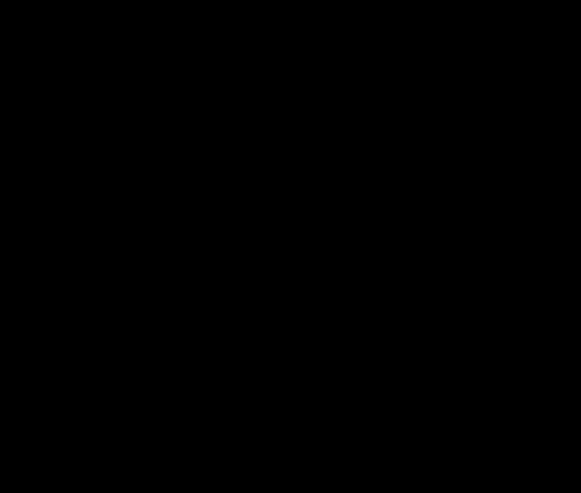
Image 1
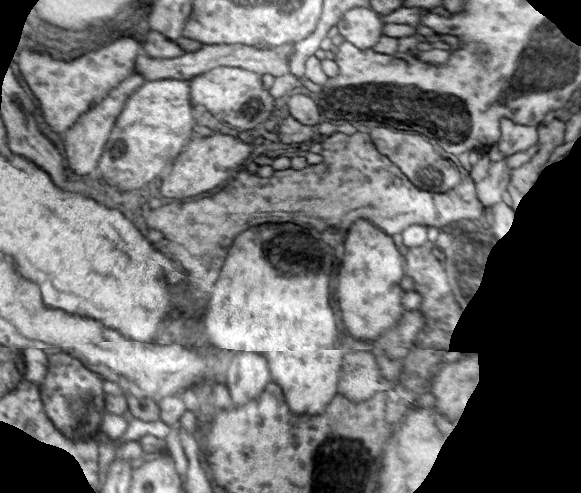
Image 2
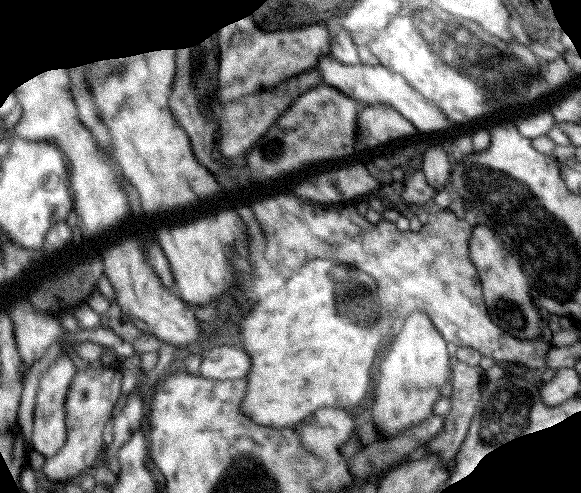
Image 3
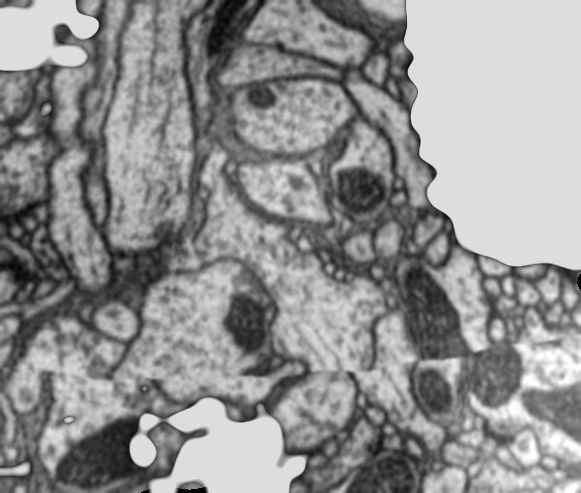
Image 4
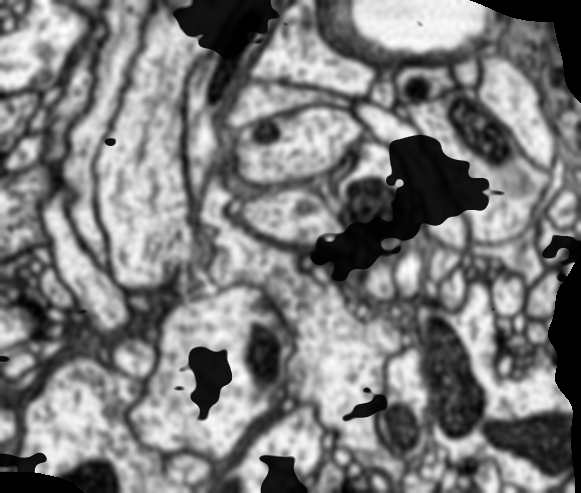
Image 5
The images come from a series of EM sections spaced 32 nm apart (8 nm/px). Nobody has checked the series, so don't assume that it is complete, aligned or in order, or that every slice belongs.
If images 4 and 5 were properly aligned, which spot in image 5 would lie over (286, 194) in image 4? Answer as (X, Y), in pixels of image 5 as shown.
(294, 220)

